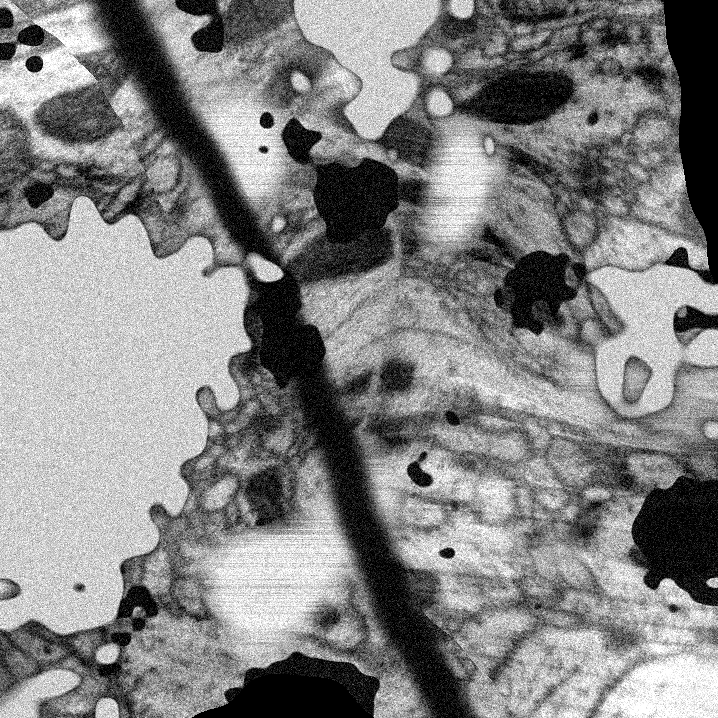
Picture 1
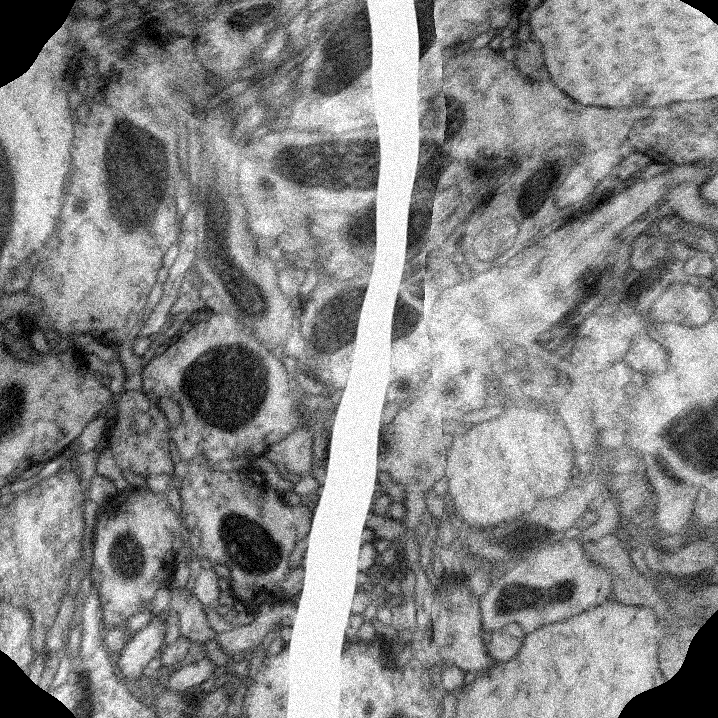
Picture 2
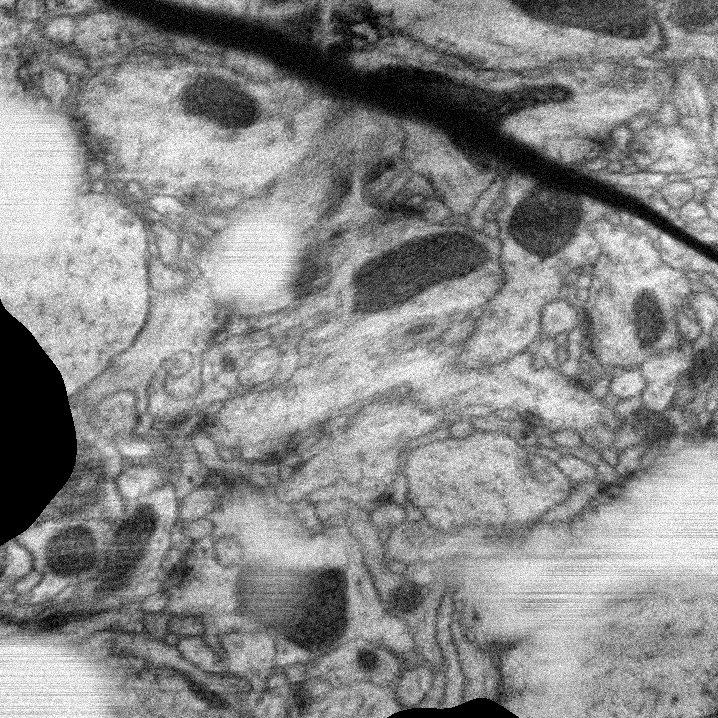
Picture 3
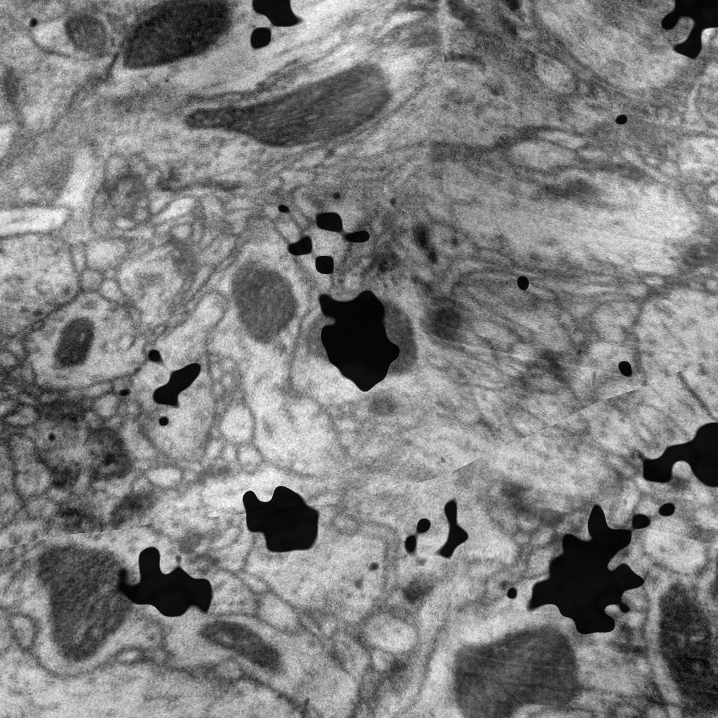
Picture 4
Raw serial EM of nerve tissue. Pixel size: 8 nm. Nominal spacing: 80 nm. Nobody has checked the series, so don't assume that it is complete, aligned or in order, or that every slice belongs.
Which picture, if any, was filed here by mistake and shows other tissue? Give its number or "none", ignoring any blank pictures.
none

